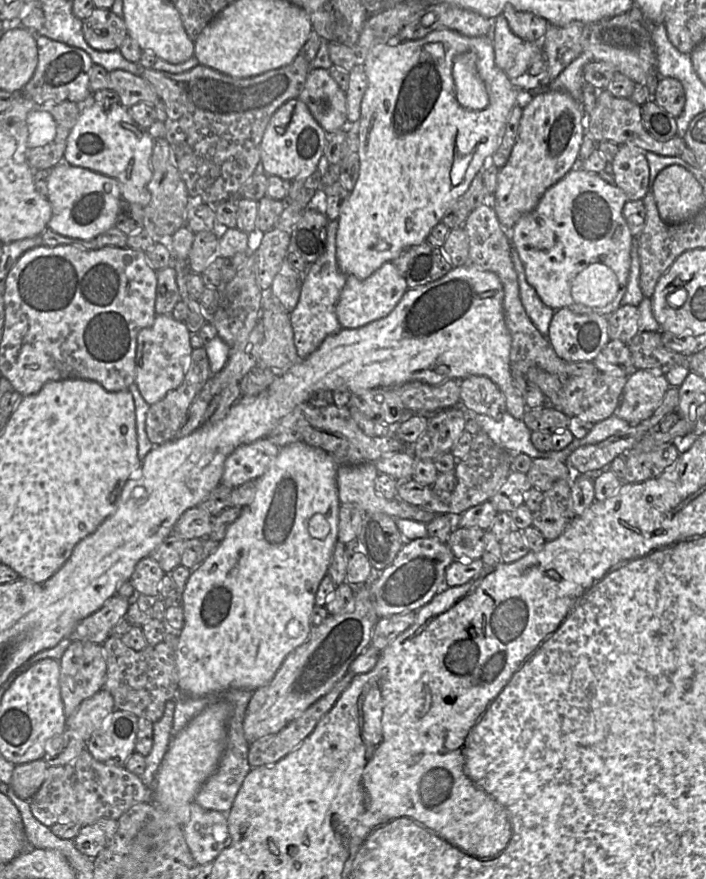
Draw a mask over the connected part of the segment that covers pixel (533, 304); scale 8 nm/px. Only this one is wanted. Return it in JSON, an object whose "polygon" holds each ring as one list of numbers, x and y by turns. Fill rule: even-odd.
{"polygon":[[513,246,511,257,517,275,519,296,522,306,537,330,542,336,548,338,549,324,555,311,540,300,536,291,527,282,524,267]]}

